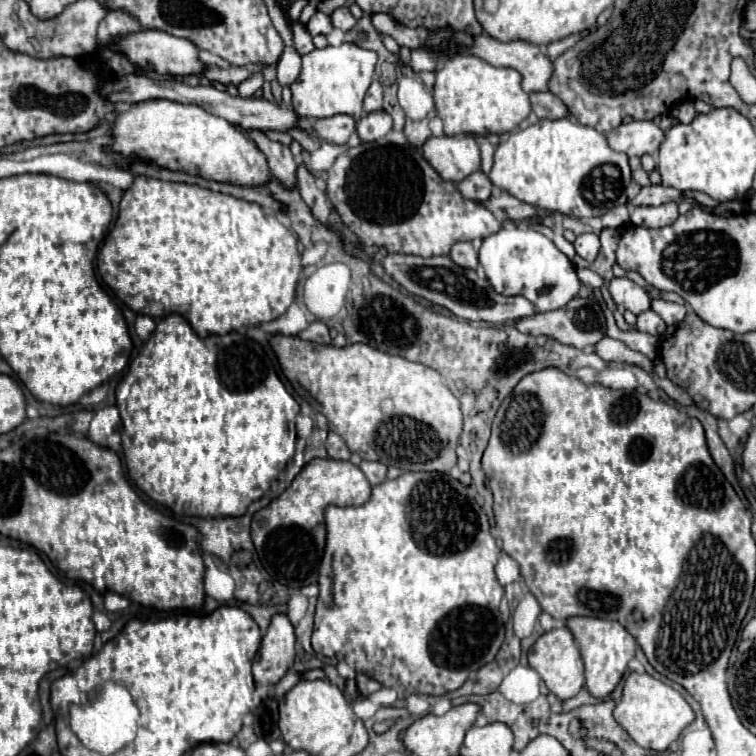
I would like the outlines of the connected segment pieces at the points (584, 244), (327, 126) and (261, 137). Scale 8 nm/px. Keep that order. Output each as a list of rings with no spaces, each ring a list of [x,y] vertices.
[[[581,234],[581,236],[577,236],[577,240],[573,242],[573,246],[575,246],[577,254],[581,258],[585,258],[587,262],[593,262],[597,258],[599,250],[601,250],[597,234]]]
[[[337,114],[331,118],[315,120],[315,134],[331,144],[347,144],[349,136],[355,132],[355,118],[349,114]]]
[[[245,130],[245,134],[267,156],[269,168],[279,182],[295,182],[295,160],[291,156],[289,146],[271,140],[263,130]]]

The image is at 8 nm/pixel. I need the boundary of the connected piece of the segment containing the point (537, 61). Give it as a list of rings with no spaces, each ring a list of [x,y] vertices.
[[[481,34],[475,38],[475,50],[467,50],[467,54],[475,54],[493,66],[515,68],[523,76],[523,90],[527,94],[549,90],[553,62],[543,56],[537,46],[519,40],[503,44],[495,38],[487,38],[487,34]]]

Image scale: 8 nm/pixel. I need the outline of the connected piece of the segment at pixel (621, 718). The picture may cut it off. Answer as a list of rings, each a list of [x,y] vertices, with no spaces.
[[[636,658],[629,662],[629,674],[623,684],[621,702],[615,706],[615,720],[627,730],[627,734],[643,748],[655,752],[665,752],[679,738],[679,734],[695,720],[693,708],[681,696],[677,684],[658,673],[658,677],[648,674]]]

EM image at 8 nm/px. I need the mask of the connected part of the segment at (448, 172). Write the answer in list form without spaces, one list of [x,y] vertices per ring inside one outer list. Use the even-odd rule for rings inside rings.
[[[431,136],[423,144],[423,156],[449,182],[461,182],[481,168],[479,146],[473,136]]]

